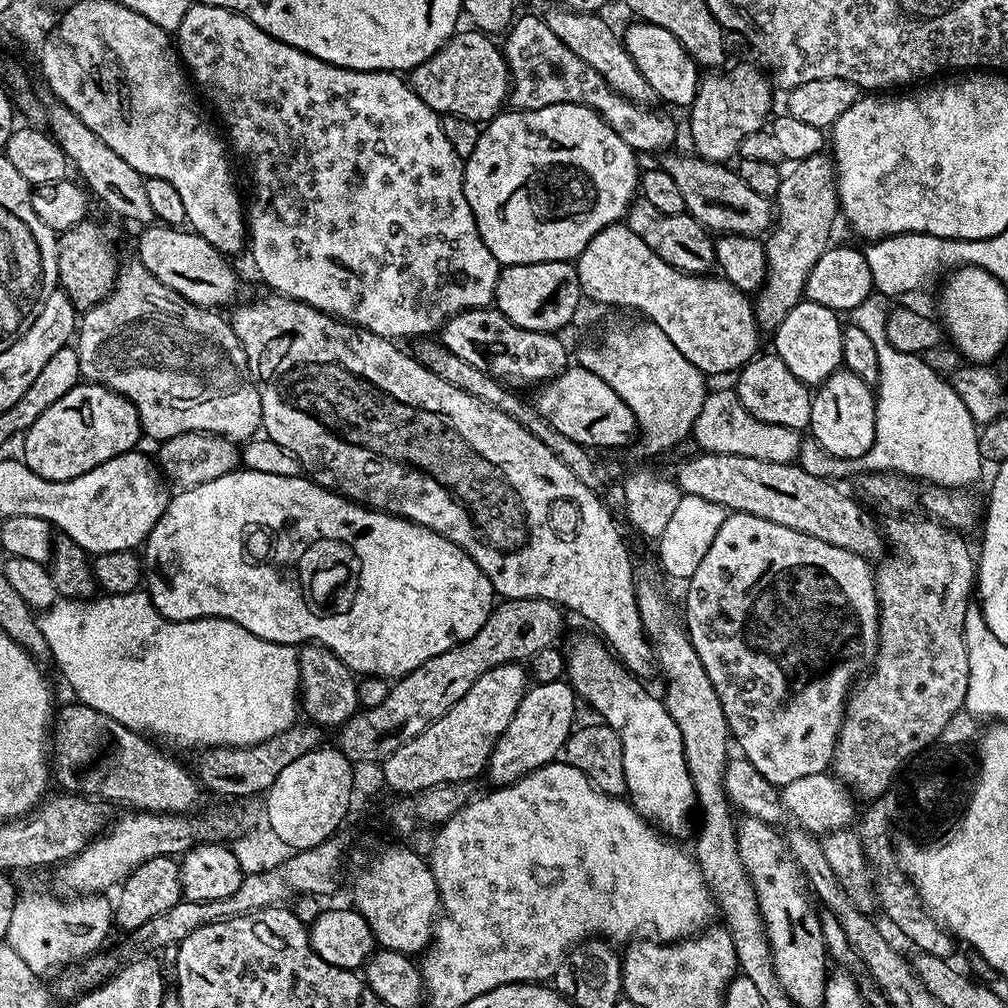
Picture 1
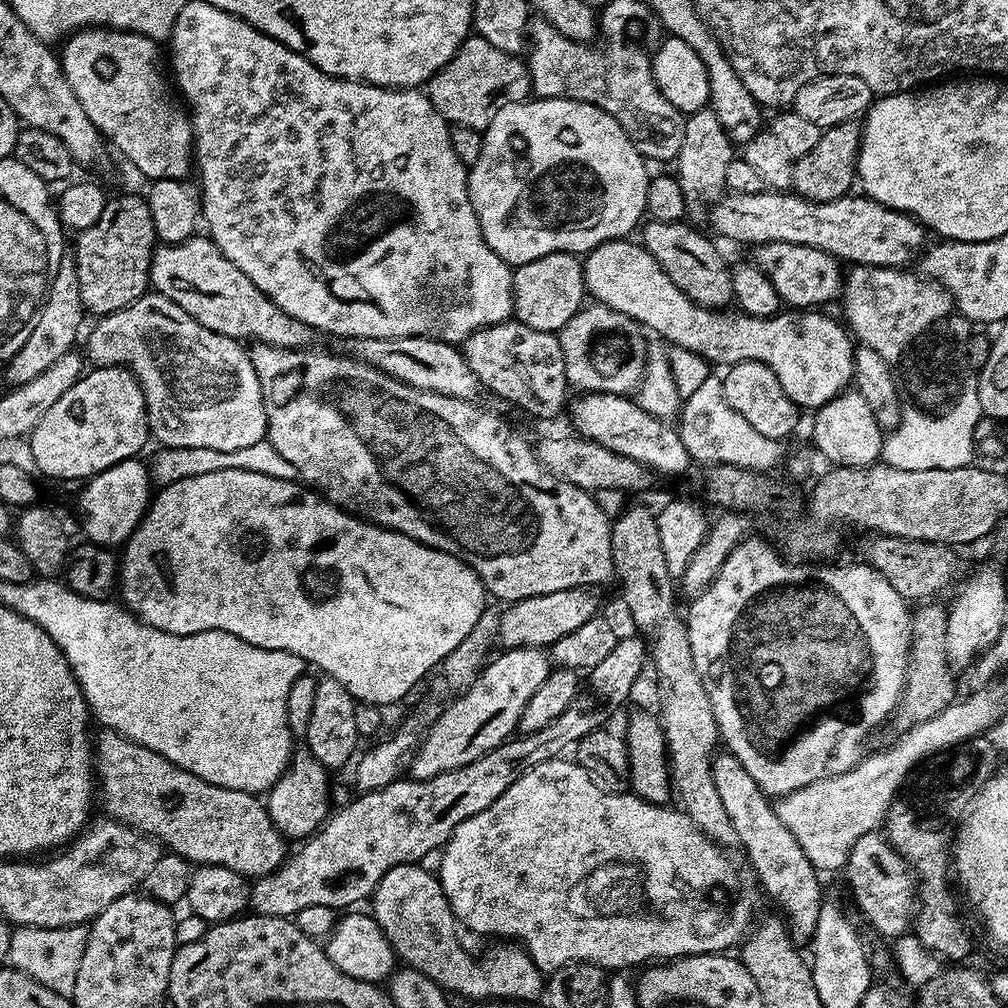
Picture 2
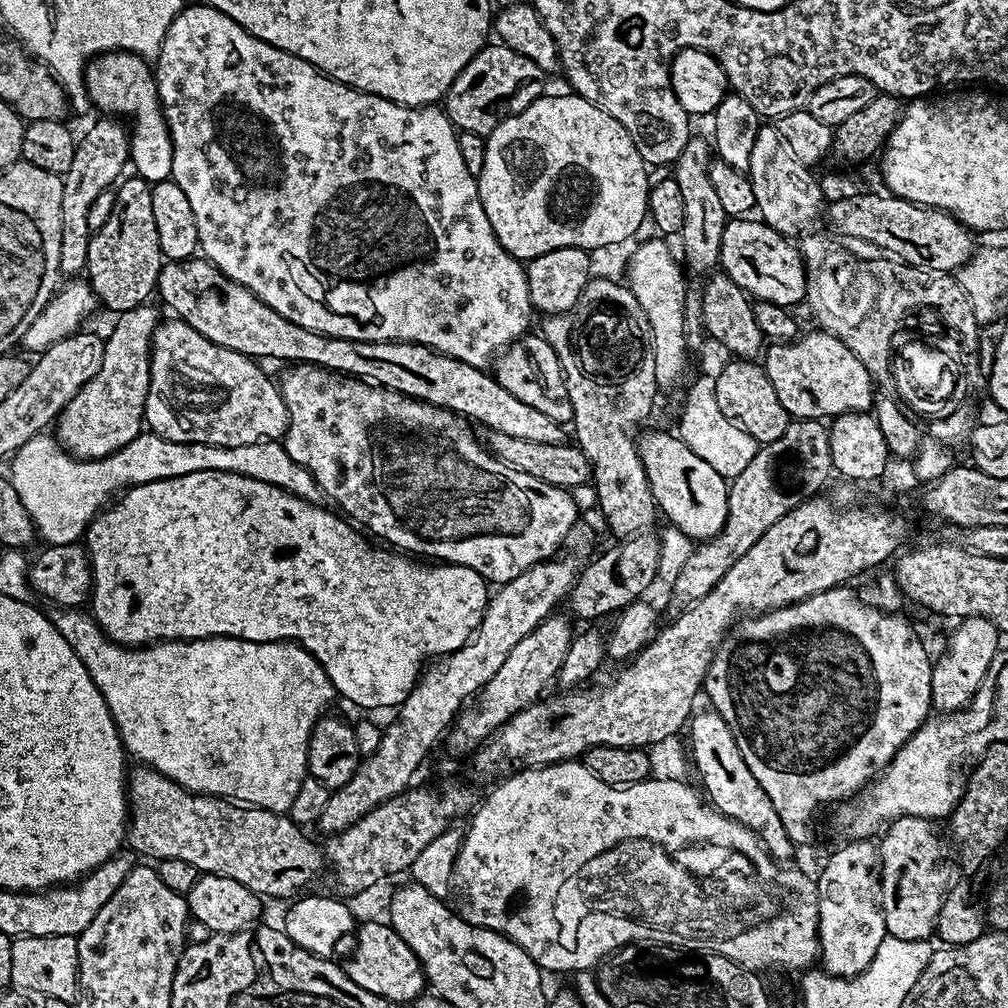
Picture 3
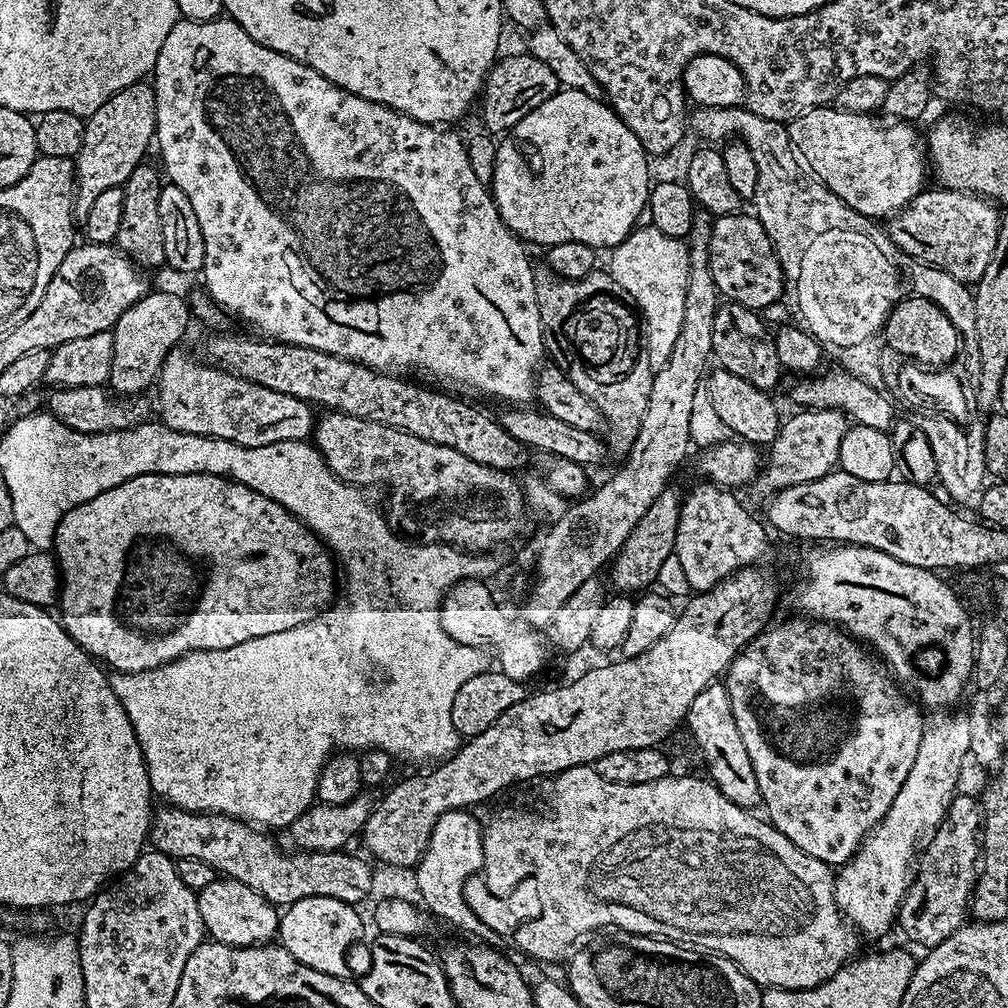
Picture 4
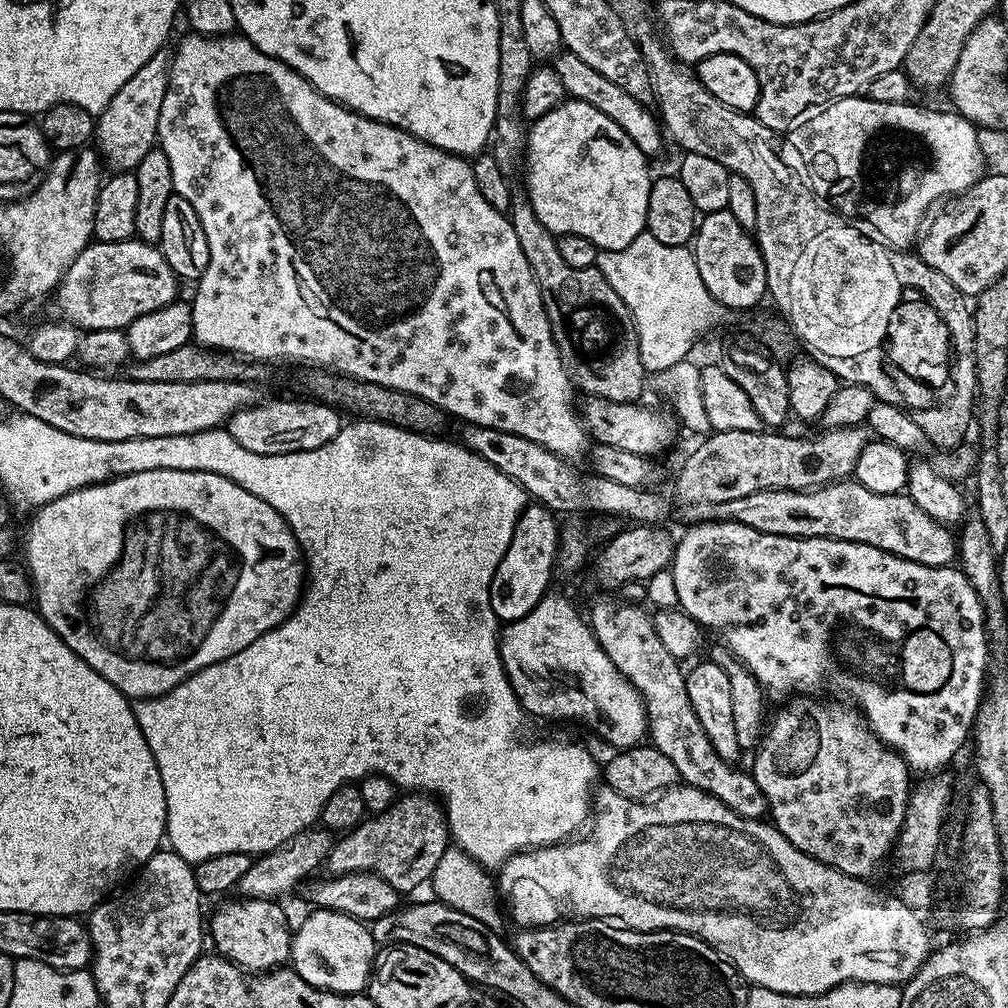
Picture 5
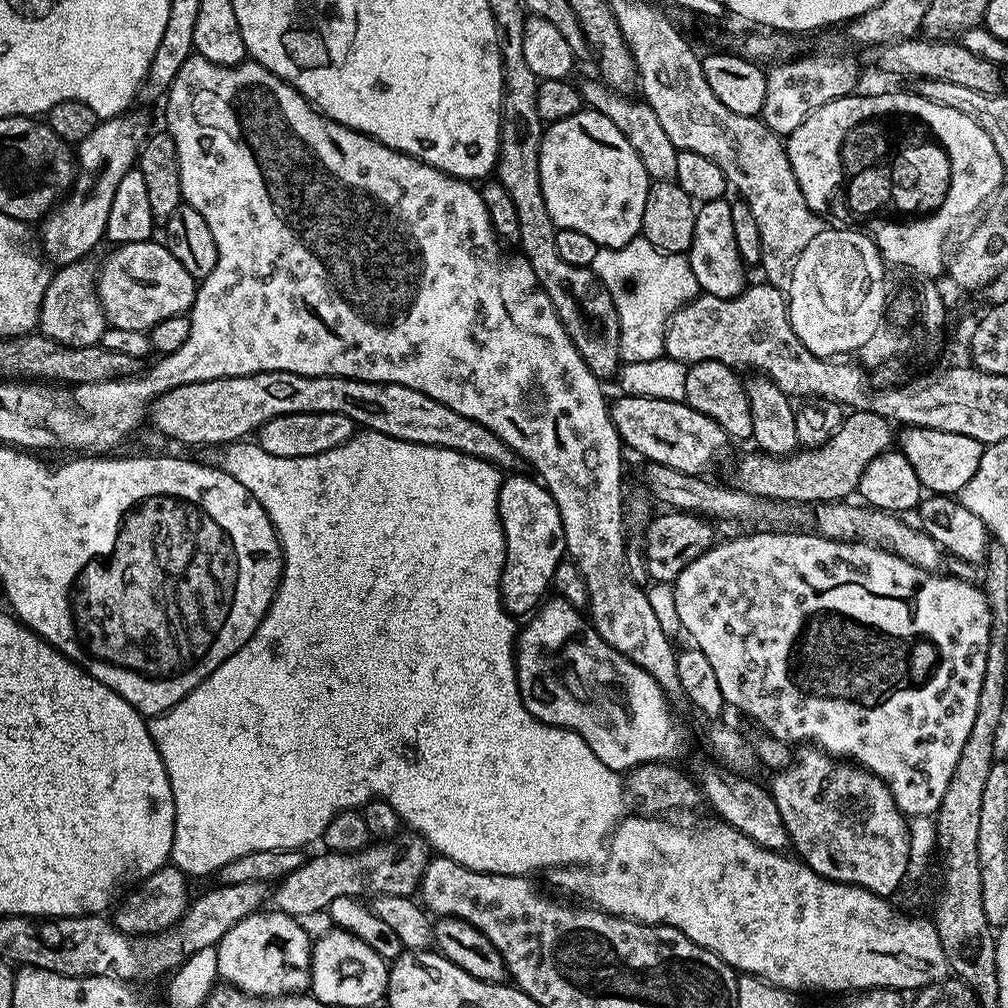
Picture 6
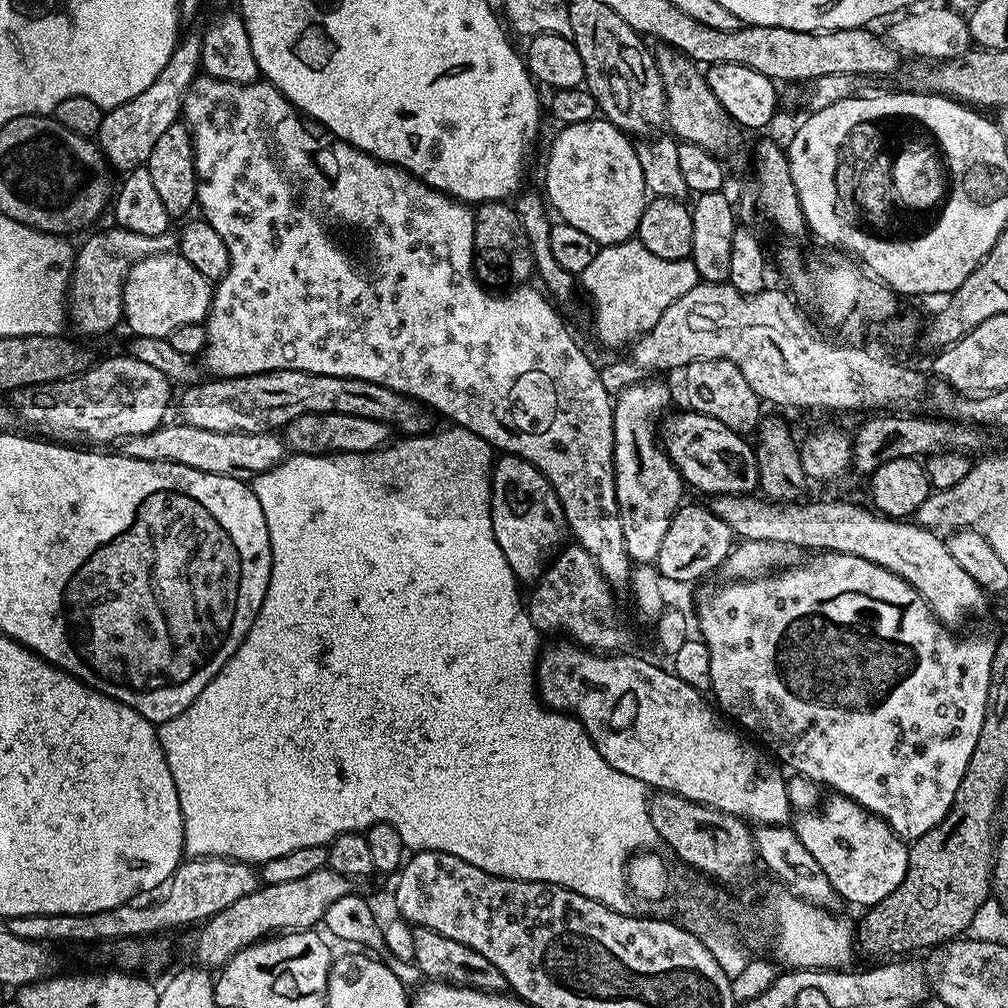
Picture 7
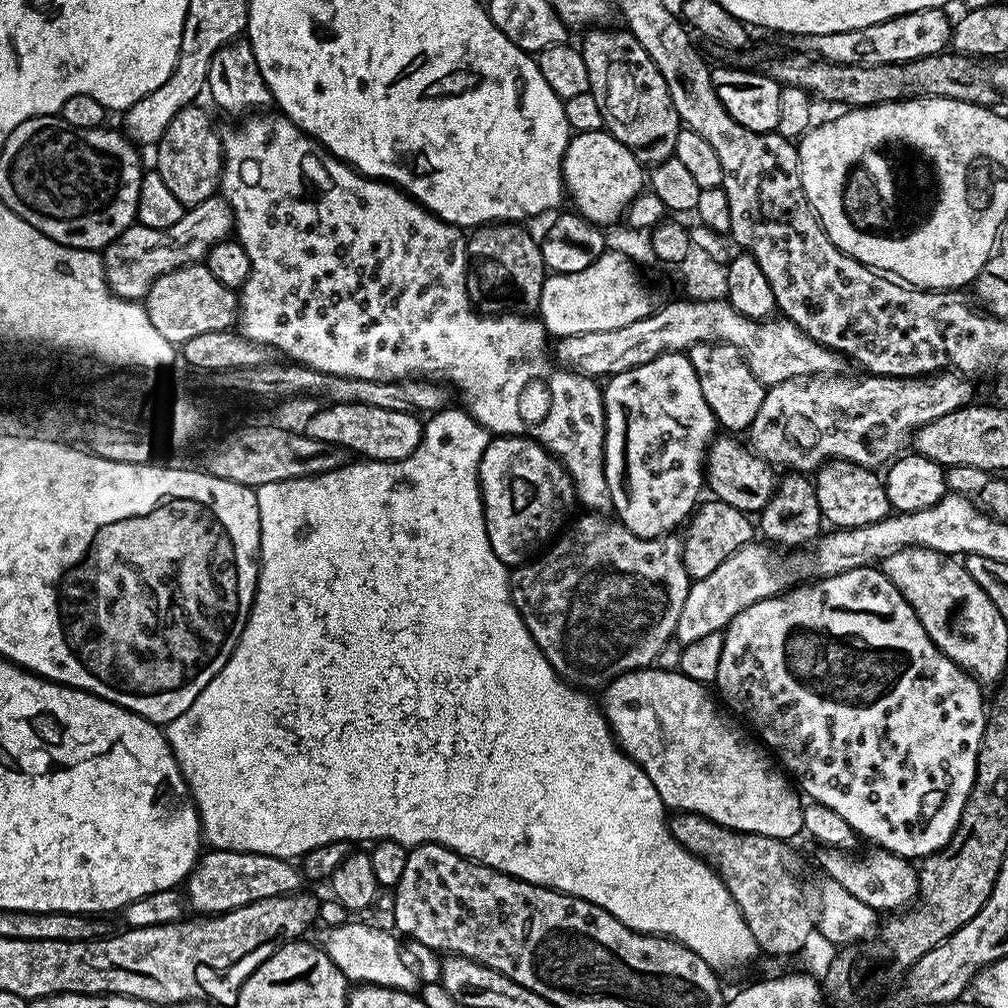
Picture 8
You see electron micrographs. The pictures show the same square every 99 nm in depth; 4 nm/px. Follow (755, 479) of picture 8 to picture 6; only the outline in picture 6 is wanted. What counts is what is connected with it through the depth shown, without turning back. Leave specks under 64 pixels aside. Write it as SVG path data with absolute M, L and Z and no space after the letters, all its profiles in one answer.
M623 394L617 395L617 397L617 400L613 399L611 401L610 411L612 414L612 421L614 422L614 426L620 435L621 445L623 445L625 449L633 448L633 450L636 451L638 455L645 456L643 458L645 461L654 464L661 464L662 466L670 466L674 470L682 470L686 474L694 474L695 476L698 476L707 473L707 468L710 467L711 464L714 463L715 460L723 454L724 447L726 447L727 444L730 444L730 437L724 433L722 426L718 426L718 422L714 422L714 418L706 418L706 414L702 414L698 410L694 410L689 406L689 404L685 404L684 401L667 401L663 398L632 397L625 396Z

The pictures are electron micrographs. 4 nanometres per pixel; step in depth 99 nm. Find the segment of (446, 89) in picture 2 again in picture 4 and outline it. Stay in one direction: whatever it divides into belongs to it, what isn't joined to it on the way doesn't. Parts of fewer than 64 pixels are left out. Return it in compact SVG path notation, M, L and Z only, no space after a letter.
M527 54L508 56L505 60L503 57L497 59L484 80L484 87L478 97L478 112L480 108L480 116L489 128L485 128L489 133L503 134L522 122L530 110L538 110L546 98L561 91L561 88L554 70L550 70L550 66L545 66L543 62L538 62L538 58Z

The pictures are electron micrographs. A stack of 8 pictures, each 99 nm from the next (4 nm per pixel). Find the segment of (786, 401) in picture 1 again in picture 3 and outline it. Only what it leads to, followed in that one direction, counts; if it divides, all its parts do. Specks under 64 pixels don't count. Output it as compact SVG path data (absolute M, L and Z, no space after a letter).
M732 358L729 359L729 361L729 364L726 365L721 372L717 371L715 373L718 408L730 422L752 435L760 446L774 443L774 441L782 438L782 434L785 433L786 428L790 423L790 417L786 410L786 406L782 406L778 394L774 391L774 385L771 384L767 372L764 371L759 363L739 358Z

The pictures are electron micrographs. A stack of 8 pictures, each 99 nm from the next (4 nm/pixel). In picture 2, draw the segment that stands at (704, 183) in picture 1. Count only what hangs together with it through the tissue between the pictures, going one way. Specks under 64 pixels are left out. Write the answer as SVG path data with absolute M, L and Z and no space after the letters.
M776 190L758 194L728 192L711 205L710 216L711 212L711 231L717 237L725 236L728 240L751 246L774 242L805 244L828 252L841 262L849 260L852 266L899 269L908 266L912 259L913 263L926 248L926 229L915 216L887 208L863 194L839 196L837 200L818 204L814 200L795 194L781 194Z

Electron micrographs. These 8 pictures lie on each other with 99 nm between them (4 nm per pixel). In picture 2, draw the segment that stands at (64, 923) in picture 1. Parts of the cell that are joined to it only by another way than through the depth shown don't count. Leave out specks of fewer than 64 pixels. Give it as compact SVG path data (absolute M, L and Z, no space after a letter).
M21 928L12 934L8 960L11 967L25 972L30 978L42 982L50 990L71 997L74 982L78 978L78 966L88 945L88 928Z

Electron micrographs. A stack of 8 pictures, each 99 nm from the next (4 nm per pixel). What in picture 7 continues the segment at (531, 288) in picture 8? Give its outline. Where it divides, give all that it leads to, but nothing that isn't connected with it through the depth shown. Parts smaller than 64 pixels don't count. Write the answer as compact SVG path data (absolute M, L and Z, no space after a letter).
M487 200L474 208L474 228L472 229L475 252L472 253L472 268L476 272L476 280L488 290L512 290L523 280L533 279L534 265L532 263L532 251L530 250L530 238L526 238L526 230L522 230L522 218L518 218L515 207L503 200Z

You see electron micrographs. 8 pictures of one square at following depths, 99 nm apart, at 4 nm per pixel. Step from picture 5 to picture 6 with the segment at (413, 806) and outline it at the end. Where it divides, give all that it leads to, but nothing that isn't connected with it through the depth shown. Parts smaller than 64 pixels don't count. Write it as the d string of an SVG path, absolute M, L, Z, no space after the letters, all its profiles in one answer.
M411 830L401 831L399 834L385 838L379 842L369 843L360 852L329 852L321 851L321 856L305 859L298 870L283 877L270 892L270 904L275 911L285 912L287 916L305 918L315 912L323 913L334 902L334 898L355 896L357 898L375 898L377 896L412 896L420 885L422 874L426 870L430 859L428 843L421 836Z

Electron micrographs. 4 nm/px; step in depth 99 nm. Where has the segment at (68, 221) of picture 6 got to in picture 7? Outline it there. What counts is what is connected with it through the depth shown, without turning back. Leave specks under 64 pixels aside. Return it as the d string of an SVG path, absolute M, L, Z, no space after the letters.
M181 35L176 49L170 54L170 62L162 66L162 74L158 74L158 78L138 94L138 98L130 98L130 102L122 102L122 106L105 111L98 143L105 160L117 173L127 174L147 165L150 150L154 150L159 136L181 119L184 95L200 71L200 36Z

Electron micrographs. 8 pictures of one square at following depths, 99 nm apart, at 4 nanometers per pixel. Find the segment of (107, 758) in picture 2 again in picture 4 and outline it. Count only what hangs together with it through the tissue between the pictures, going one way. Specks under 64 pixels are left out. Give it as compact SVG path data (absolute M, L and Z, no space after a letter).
M171 806L160 807L155 809L150 829L150 844L155 851L164 852L175 861L182 858L198 858L198 862L206 862L206 866L210 866L221 877L237 880L250 886L250 890L262 894L271 904L287 906L302 898L338 898L338 902L356 906L359 905L359 900L367 898L368 891L372 888L371 866L373 867L373 865L363 855L361 855L362 857L351 856L351 851L348 850L283 852L268 837L271 835L265 834L259 827L246 824L242 820L235 820L233 816L222 816L219 812L187 812Z

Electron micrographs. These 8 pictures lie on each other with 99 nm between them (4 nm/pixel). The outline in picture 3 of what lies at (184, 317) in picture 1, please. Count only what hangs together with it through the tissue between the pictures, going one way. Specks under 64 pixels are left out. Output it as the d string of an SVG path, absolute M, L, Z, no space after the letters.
M179 318L165 319L156 327L156 332L152 336L152 357L150 358L150 390L146 398L146 406L144 407L144 419L147 427L155 432L157 436L166 438L170 442L190 442L191 444L209 444L210 446L250 446L259 440L275 440L279 441L283 437L284 432L288 429L288 411L286 410L286 402L282 398L280 389L275 379L271 380L262 369L259 368L257 361L251 356L243 356L234 350L230 350L226 346L218 346L214 342L210 342L206 338L202 338L202 334L198 334L198 330L194 330L187 324L185 320Z

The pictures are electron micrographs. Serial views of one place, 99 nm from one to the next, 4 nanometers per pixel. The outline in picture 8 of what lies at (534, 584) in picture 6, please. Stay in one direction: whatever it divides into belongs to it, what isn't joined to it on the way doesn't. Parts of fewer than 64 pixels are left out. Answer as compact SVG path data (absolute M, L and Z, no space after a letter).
M496 436L489 439L486 454L482 454L480 463L480 497L484 500L484 521L490 546L502 563L509 566L519 566L533 554L539 553L565 527L569 519L568 511L572 504L577 503L576 486L560 461L538 442L527 440L524 436Z

